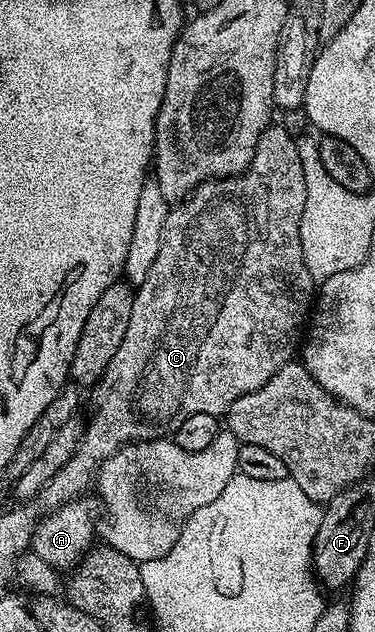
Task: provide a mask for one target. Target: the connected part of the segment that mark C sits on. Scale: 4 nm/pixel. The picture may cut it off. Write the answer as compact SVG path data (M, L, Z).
M272 123L261 135L261 139L255 148L255 154L251 160L251 166L240 173L237 177L220 177L214 181L201 183L191 192L190 197L178 202L168 212L165 219L165 227L161 231L161 251L157 251L157 259L153 259L153 267L149 267L149 275L145 275L145 283L141 283L135 289L133 299L133 315L129 315L129 331L125 331L125 339L121 339L121 347L117 347L117 355L109 363L109 367L103 372L103 378L98 385L94 386L95 414L85 421L83 438L77 447L77 451L49 479L49 483L42 489L37 498L37 504L43 511L60 509L69 501L78 501L84 496L87 488L94 486L97 481L99 468L103 461L113 456L122 445L129 445L136 441L153 441L168 436L189 415L213 415L222 418L227 408L241 395L257 391L277 375L277 371L283 365L287 365L296 356L301 345L300 330L308 324L309 314L313 309L313 298L317 293L316 278L309 275L309 267L305 267L305 259L301 251L301 215L305 211L305 167L301 167L301 155L299 154L299 141L291 138L278 123Z

